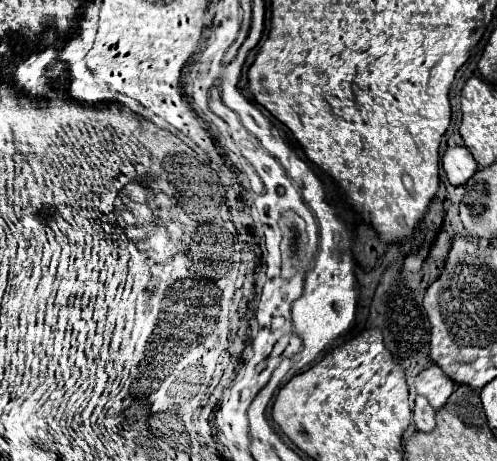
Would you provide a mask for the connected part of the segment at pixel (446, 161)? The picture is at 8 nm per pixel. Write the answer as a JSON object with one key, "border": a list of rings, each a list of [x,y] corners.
{"border":[[[449,147],[443,155],[443,169],[453,185],[467,183],[477,171],[477,163],[467,147]]]}

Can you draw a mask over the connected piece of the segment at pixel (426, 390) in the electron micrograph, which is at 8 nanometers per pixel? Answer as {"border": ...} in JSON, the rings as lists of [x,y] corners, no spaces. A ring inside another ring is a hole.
{"border":[[[431,365],[415,377],[415,389],[419,395],[429,399],[433,409],[441,409],[449,395],[455,391],[455,383],[449,381],[447,375],[443,375],[441,367]]]}

